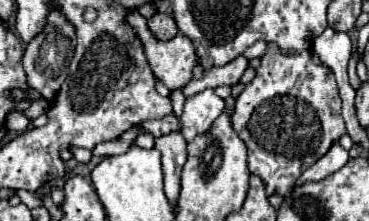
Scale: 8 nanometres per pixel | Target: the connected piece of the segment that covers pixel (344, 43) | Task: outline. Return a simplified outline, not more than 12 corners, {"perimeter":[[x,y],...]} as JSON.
{"perimeter":[[326,28],[314,38],[318,58],[350,58],[346,32]]}

